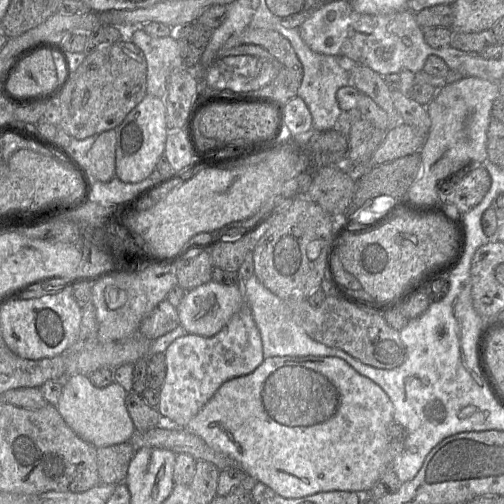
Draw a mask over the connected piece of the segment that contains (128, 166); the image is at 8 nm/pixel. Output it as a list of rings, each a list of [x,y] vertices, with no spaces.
[[[147,94],[115,128],[115,132],[115,176],[126,183],[143,181],[155,170],[158,160],[165,151],[168,127],[163,99]]]

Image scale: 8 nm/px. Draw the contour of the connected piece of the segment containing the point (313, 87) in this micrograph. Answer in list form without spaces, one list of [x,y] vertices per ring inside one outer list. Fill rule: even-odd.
[[[276,27],[276,31],[285,37],[295,50],[302,66],[303,80],[299,87],[297,96],[302,98],[310,110],[313,128],[317,131],[332,130],[342,113],[337,101],[337,91],[350,85],[350,74],[338,63],[338,56],[316,53],[303,41],[299,28]]]

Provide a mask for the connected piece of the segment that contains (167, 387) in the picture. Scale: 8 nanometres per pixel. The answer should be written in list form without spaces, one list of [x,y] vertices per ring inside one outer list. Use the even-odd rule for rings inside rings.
[[[247,304],[234,314],[229,322],[214,336],[203,337],[188,333],[174,340],[164,354],[166,376],[159,392],[160,401],[156,410],[164,421],[170,423],[166,429],[181,428],[185,430],[189,421],[224,382],[252,373],[264,360],[260,333]]]

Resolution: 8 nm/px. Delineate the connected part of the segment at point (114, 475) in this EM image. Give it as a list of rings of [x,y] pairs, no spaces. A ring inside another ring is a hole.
[[[129,442],[97,449],[100,484],[124,483],[135,449]]]

